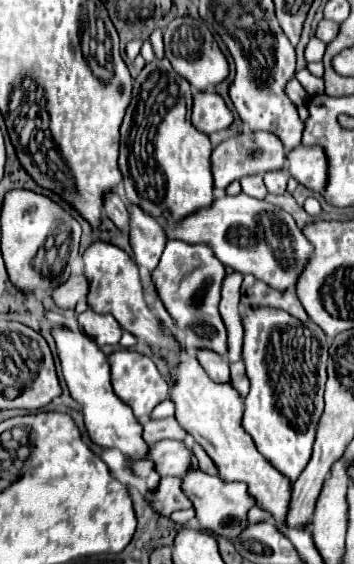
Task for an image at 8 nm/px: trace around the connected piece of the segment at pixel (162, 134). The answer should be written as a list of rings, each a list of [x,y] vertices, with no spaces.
[[[167,58],[153,60],[151,64],[147,64],[135,80],[133,100],[127,108],[127,114],[121,126],[119,168],[123,174],[127,202],[141,206],[147,214],[151,214],[157,220],[161,218],[165,208],[171,212],[175,220],[181,220],[199,208],[211,206],[213,202],[213,176],[211,176],[211,160],[209,160],[213,146],[207,134],[199,132],[191,124],[189,114],[191,114],[189,82],[173,70]]]

